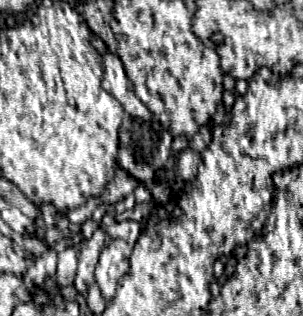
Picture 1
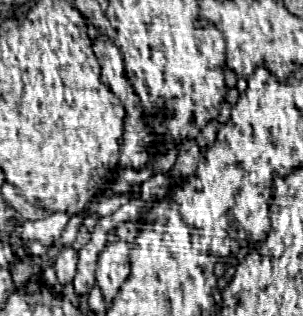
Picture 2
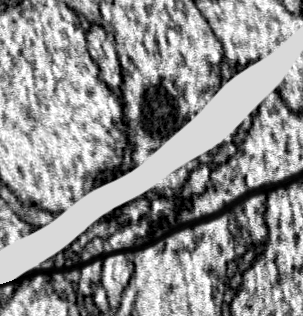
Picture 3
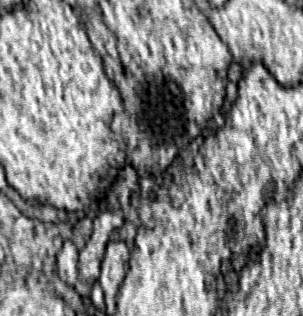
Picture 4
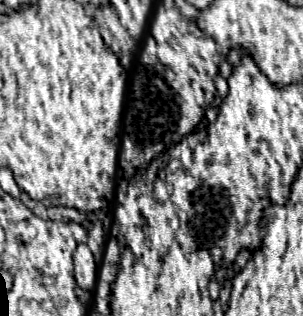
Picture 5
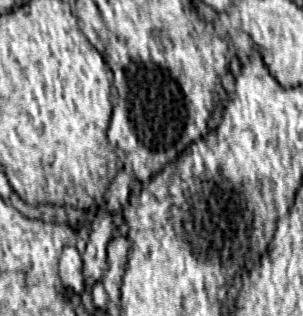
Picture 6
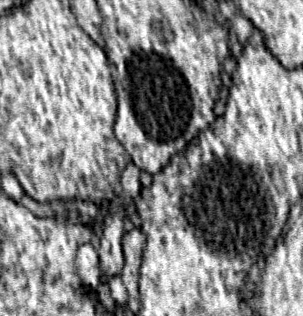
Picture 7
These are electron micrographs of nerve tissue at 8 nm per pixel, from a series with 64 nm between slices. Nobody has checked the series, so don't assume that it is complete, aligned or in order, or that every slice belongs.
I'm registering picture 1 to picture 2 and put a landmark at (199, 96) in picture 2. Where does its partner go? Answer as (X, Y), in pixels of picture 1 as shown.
(197, 94)

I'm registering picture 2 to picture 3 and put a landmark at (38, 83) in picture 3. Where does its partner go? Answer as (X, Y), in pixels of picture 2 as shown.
(48, 92)

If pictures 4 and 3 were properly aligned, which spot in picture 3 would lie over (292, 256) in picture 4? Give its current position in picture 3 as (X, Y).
(296, 257)

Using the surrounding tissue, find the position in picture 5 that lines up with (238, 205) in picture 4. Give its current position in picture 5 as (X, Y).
(227, 201)

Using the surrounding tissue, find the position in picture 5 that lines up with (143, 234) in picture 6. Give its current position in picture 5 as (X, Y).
(133, 233)

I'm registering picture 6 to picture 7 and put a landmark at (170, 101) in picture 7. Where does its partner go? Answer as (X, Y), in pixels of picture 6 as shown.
(165, 111)

